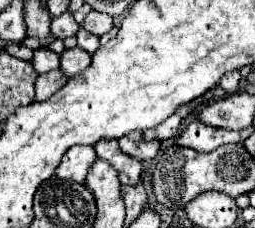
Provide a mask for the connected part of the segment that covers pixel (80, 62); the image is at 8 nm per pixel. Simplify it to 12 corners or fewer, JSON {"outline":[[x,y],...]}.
{"outline":[[81,47],[61,53],[61,71],[67,77],[91,65],[91,55]]}

